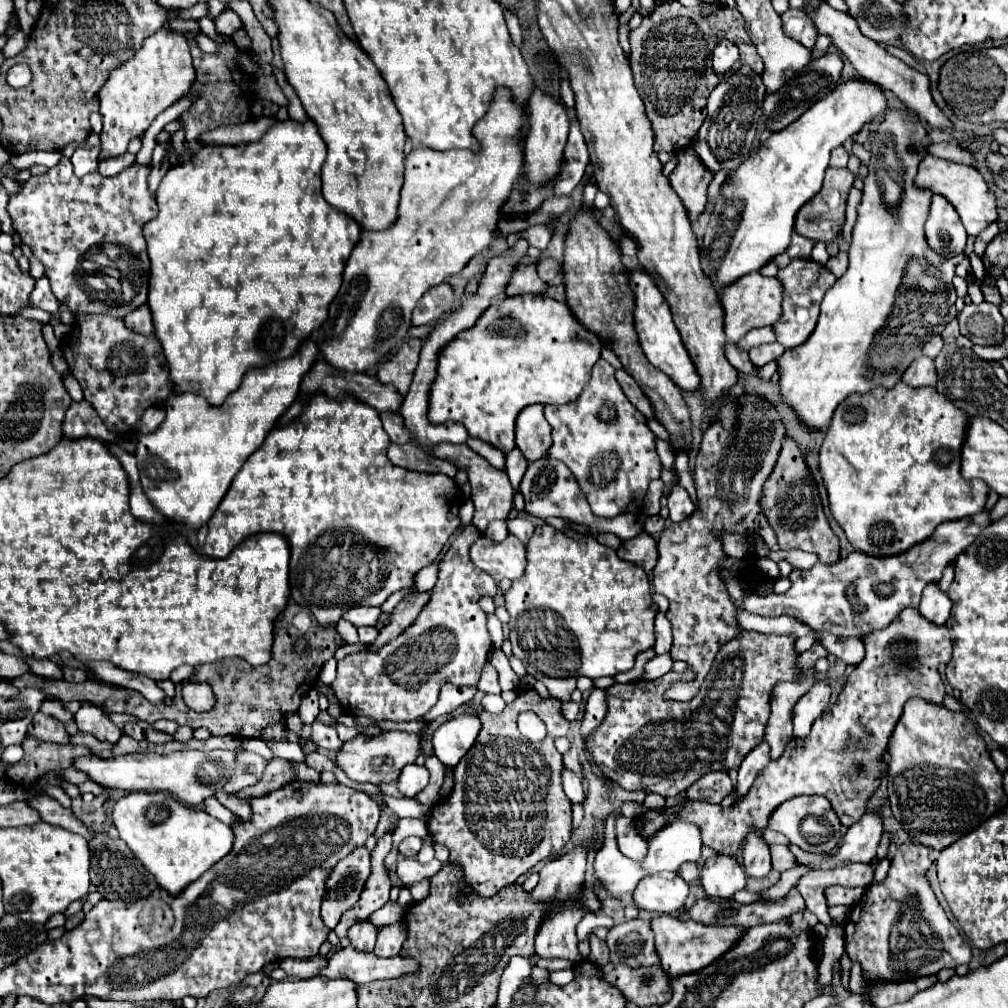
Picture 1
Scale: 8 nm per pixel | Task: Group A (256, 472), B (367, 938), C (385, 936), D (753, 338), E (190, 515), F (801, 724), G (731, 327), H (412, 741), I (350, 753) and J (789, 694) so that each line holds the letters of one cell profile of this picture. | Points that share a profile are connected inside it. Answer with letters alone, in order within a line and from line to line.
A
B
C
D
E
F
G
H I
J

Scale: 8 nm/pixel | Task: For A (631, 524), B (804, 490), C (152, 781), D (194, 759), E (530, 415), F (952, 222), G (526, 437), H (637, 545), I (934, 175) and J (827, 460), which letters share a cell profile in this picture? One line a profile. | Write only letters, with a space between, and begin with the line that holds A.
A
B
C D
E G
F
H
I
J

